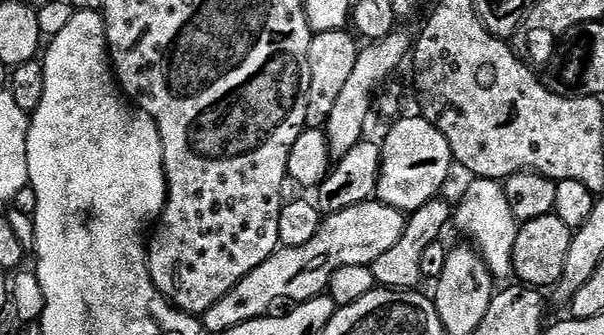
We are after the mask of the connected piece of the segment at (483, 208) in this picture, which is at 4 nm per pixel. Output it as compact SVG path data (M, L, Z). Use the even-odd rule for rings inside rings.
M484 179L470 180L469 190L466 191L466 201L456 206L451 218L452 224L457 225L461 233L466 233L470 237L472 246L477 249L481 257L485 260L489 272L494 278L512 278L513 271L513 252L515 251L515 239L519 222L515 215L511 215L511 209L505 199L505 187L499 181L487 181Z

